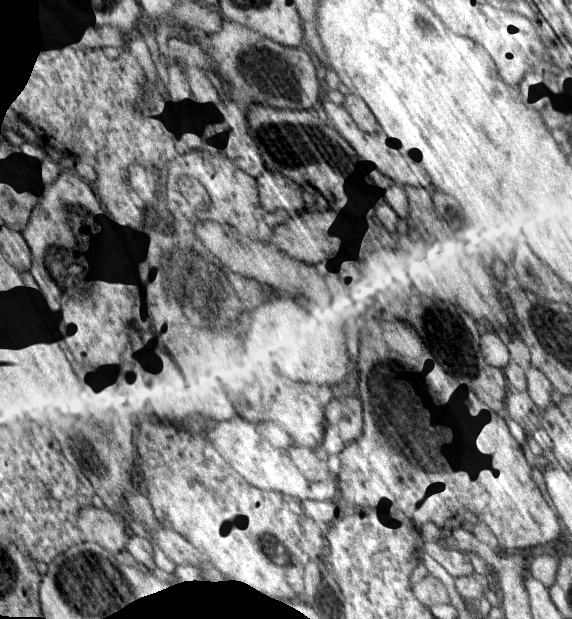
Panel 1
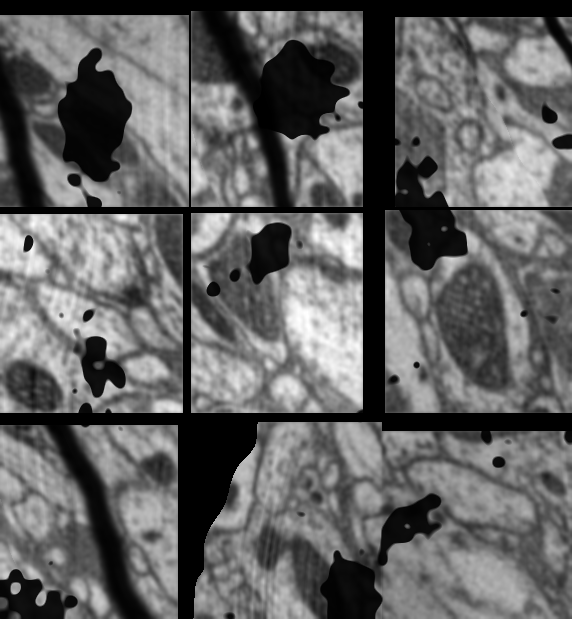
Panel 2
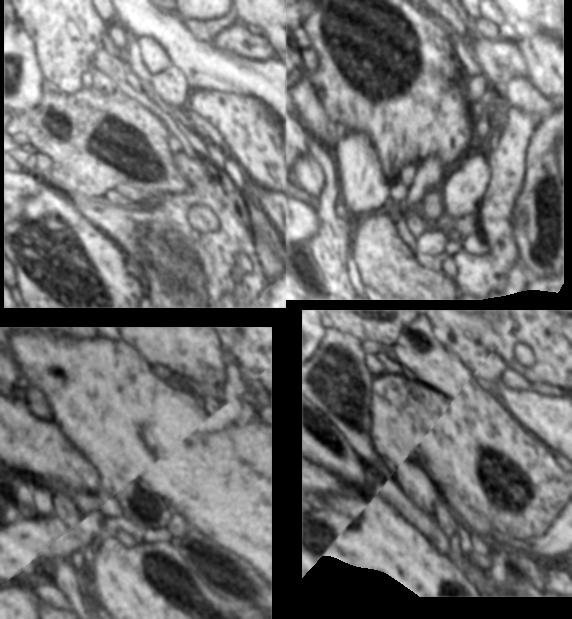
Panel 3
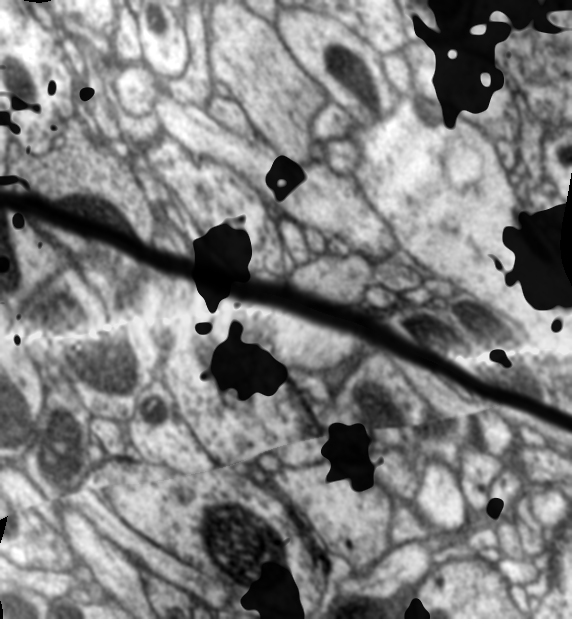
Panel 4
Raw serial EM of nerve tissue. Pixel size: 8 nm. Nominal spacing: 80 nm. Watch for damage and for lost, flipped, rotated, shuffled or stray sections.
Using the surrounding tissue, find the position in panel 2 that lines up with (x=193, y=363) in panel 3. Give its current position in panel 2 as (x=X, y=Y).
(x=511, y=523)

